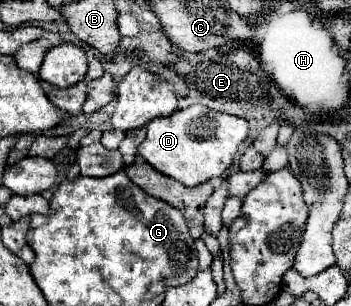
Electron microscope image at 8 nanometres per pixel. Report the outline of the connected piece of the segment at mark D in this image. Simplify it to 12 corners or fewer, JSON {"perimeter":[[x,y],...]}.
{"perimeter":[[202,104],[156,118],[138,154],[184,186],[224,176],[244,118]]}

